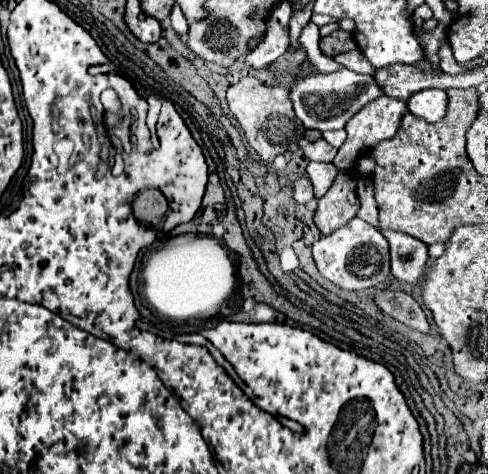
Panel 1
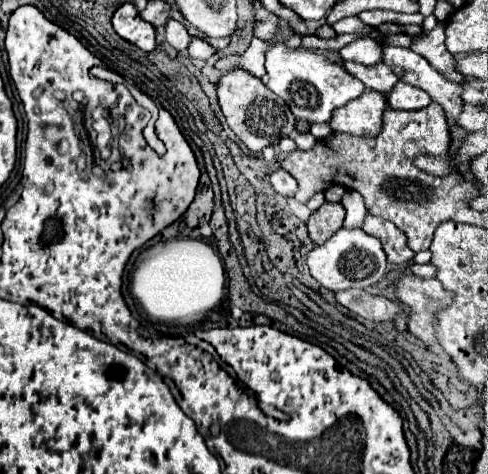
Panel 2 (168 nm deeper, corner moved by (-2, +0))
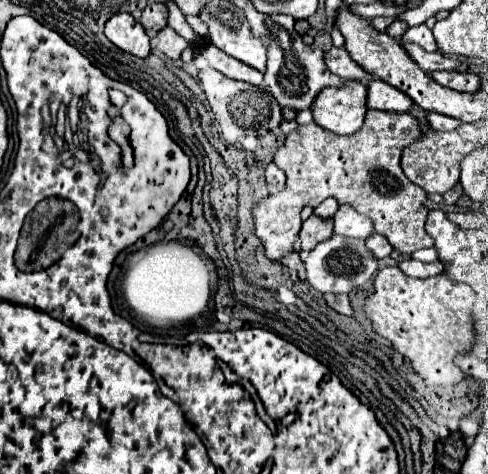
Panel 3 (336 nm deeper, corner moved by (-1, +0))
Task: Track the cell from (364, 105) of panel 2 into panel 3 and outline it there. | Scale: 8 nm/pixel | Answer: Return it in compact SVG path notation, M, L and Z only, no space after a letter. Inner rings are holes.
M346 82L342 88L326 88L316 96L314 122L334 134L356 134L368 112L368 88L360 82Z

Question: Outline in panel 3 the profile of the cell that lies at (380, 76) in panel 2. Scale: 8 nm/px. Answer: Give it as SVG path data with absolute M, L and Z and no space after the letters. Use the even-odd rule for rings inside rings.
M332 48L324 54L324 58L326 58L326 66L342 80L360 80L362 84L368 84L370 80L374 80L372 74L368 74L364 68L360 68L360 64L356 64L350 58L346 48Z

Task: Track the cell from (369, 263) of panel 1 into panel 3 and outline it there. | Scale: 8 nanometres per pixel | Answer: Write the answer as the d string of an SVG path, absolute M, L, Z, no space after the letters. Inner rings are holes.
M338 234L320 242L308 254L304 264L306 264L306 278L308 278L310 286L322 294L326 294L326 292L334 292L334 294L350 292L350 290L366 284L378 272L378 260L376 260L376 256L372 256L372 250L364 244L364 240L346 238L346 236L338 236Z

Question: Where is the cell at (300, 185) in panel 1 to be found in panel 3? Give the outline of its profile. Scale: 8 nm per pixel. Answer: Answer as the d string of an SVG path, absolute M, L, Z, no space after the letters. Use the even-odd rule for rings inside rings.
M268 164L268 168L266 168L266 180L268 180L268 184L270 184L274 190L280 190L280 188L284 188L286 174L284 174L276 164Z

